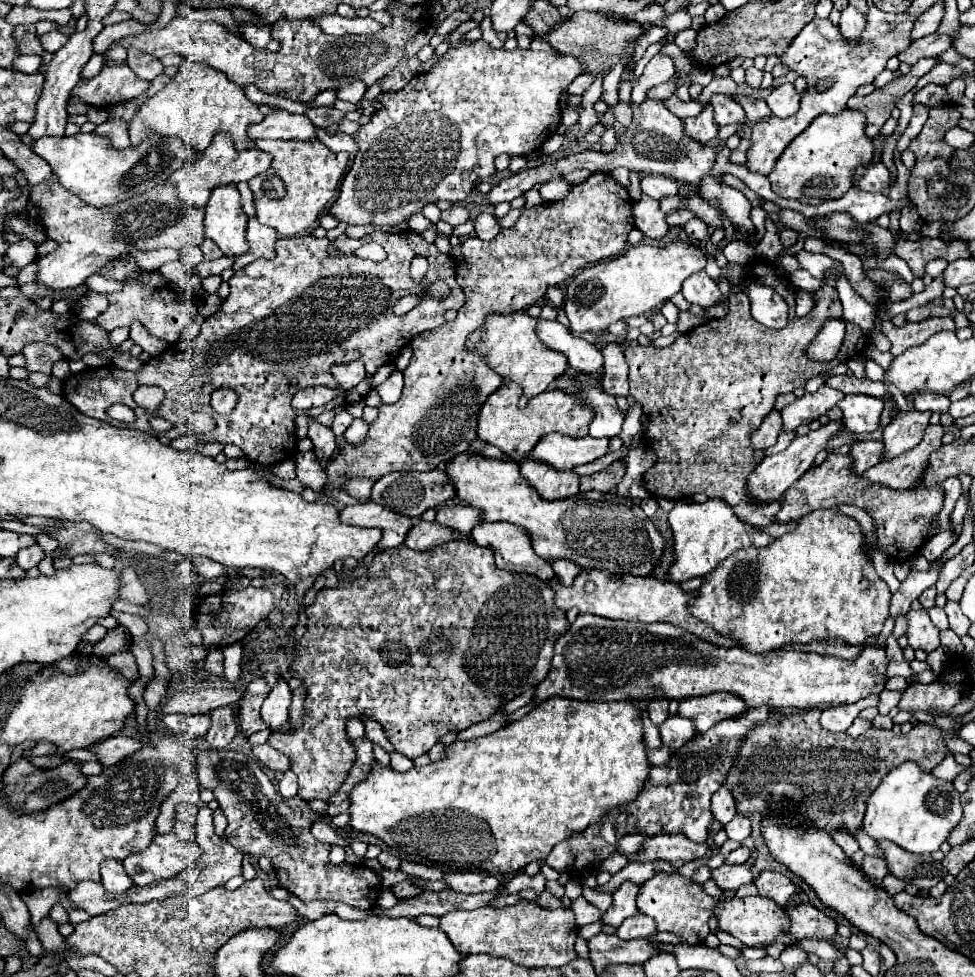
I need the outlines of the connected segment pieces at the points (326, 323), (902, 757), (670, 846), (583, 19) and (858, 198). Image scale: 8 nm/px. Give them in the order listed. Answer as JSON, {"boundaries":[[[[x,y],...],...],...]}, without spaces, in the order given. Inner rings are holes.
{"boundaries":[[[[374,231],[366,237],[352,239],[346,233],[336,237],[334,245],[344,253],[340,259],[328,259],[326,257],[326,247],[330,241],[318,239],[314,235],[298,235],[298,237],[288,237],[288,239],[278,239],[276,241],[276,259],[272,261],[254,261],[246,265],[244,269],[236,271],[232,279],[228,281],[230,285],[230,295],[224,299],[220,309],[208,317],[202,323],[202,331],[198,339],[186,341],[186,343],[172,343],[164,353],[158,357],[152,357],[148,363],[142,365],[140,373],[128,373],[118,369],[116,365],[104,365],[104,367],[88,367],[78,375],[70,375],[64,381],[64,397],[84,415],[106,421],[114,427],[132,427],[140,429],[152,435],[158,435],[156,431],[150,429],[148,423],[148,413],[136,413],[134,423],[122,423],[112,419],[106,409],[114,403],[128,405],[134,409],[132,393],[138,389],[138,385],[156,386],[164,389],[166,399],[162,407],[158,409],[158,415],[168,419],[170,423],[176,425],[176,413],[180,413],[180,407],[192,409],[192,411],[204,411],[210,413],[216,421],[216,431],[212,431],[206,439],[216,441],[216,443],[232,443],[238,445],[244,455],[258,467],[270,467],[276,463],[282,463],[286,459],[294,457],[296,449],[296,437],[294,437],[294,417],[304,415],[304,411],[298,411],[290,405],[292,397],[304,387],[312,385],[326,385],[330,389],[338,389],[338,381],[330,373],[332,365],[338,363],[350,363],[350,361],[364,361],[368,377],[380,367],[380,365],[390,365],[396,361],[400,351],[422,331],[436,329],[444,323],[444,311],[448,309],[460,309],[464,303],[464,293],[456,285],[456,261],[450,255],[444,255],[438,251],[436,245],[424,241],[422,235],[414,231],[402,231],[402,233],[382,233]],[[364,243],[378,243],[386,249],[386,259],[384,261],[370,261],[354,255],[354,249],[362,247]],[[416,255],[424,255],[430,263],[430,269],[424,279],[440,279],[450,285],[452,293],[444,301],[436,299],[424,299],[418,307],[414,307],[406,315],[394,315],[392,311],[392,301],[390,301],[390,283],[402,283],[402,279],[412,279],[410,277],[410,261]],[[290,379],[298,379],[297,385],[290,385]],[[216,389],[232,389],[238,395],[238,403],[232,411],[232,415],[218,415],[212,405],[210,405],[210,395]]],[[[770,709],[770,717],[762,725],[754,725],[750,729],[750,735],[744,737],[740,751],[734,759],[734,765],[730,767],[730,773],[724,779],[724,785],[730,789],[732,797],[736,799],[736,809],[742,815],[754,815],[760,813],[762,817],[768,817],[772,813],[770,803],[778,803],[778,799],[804,799],[796,807],[796,815],[800,813],[800,831],[804,833],[810,827],[822,829],[826,833],[836,831],[848,831],[850,835],[856,835],[862,827],[866,801],[872,795],[872,791],[880,785],[880,781],[888,775],[890,769],[898,767],[904,761],[914,761],[922,771],[930,773],[948,753],[942,733],[938,727],[920,723],[906,735],[894,735],[892,731],[872,727],[860,737],[850,737],[848,733],[830,733],[822,729],[820,725],[820,713],[822,709],[806,709],[796,715],[782,715],[778,709]]],[[[656,835],[644,843],[644,849],[636,855],[630,855],[630,861],[670,861],[674,867],[680,863],[704,857],[710,849],[708,843],[696,843],[682,835]]],[[[580,11],[580,13],[574,13],[572,17],[556,23],[552,29],[548,29],[548,33],[534,35],[534,39],[540,39],[540,41],[552,45],[558,53],[578,55],[588,67],[586,73],[598,77],[602,71],[612,69],[614,63],[622,57],[622,49],[624,49],[626,41],[636,41],[636,37],[644,33],[644,29],[640,27],[640,23],[636,21],[634,15],[626,15],[626,19],[630,19],[630,23],[610,21],[610,19],[602,17],[600,13]]],[[[850,189],[844,197],[840,197],[836,201],[822,203],[818,207],[802,205],[798,211],[804,213],[804,215],[808,215],[808,217],[812,217],[814,213],[816,215],[826,215],[826,213],[832,213],[832,211],[846,211],[856,221],[874,221],[882,213],[890,213],[896,207],[904,207],[906,203],[908,203],[908,199],[890,201],[882,193],[866,193],[866,191],[854,191],[854,189]]]]}

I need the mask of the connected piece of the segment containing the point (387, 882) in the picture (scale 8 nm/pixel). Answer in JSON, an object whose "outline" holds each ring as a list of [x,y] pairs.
{"outline":[[[382,869],[380,877],[382,877],[382,885],[384,885],[384,887],[392,887],[392,885],[396,885],[398,881],[404,881],[408,875],[402,873],[402,871],[388,871],[388,869]]]}

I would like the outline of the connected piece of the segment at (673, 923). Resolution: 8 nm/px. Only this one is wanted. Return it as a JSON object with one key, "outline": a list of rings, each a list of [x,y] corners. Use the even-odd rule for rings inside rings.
{"outline":[[[658,873],[640,887],[640,895],[638,895],[638,909],[644,915],[650,915],[650,917],[656,919],[658,931],[678,933],[690,945],[704,943],[704,939],[710,931],[708,919],[712,917],[714,905],[718,905],[718,899],[710,897],[700,883],[696,883],[696,881],[692,881],[690,877],[684,877],[684,875]]]}

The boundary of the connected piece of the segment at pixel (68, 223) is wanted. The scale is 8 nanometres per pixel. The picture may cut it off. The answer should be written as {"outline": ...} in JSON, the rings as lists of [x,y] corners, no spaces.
{"outline":[[[58,179],[42,183],[38,187],[32,187],[32,199],[44,209],[44,227],[46,235],[50,239],[58,239],[58,251],[40,255],[36,257],[36,281],[38,285],[50,289],[50,291],[62,291],[62,289],[76,289],[82,285],[90,275],[94,275],[100,267],[104,267],[108,261],[114,257],[124,257],[132,249],[140,251],[150,251],[150,249],[160,249],[160,247],[172,247],[172,249],[182,249],[184,245],[200,245],[204,239],[204,209],[192,209],[184,201],[178,201],[178,195],[170,185],[158,185],[138,197],[122,201],[118,207],[90,207],[82,199],[74,197],[74,193],[66,191]]]}

